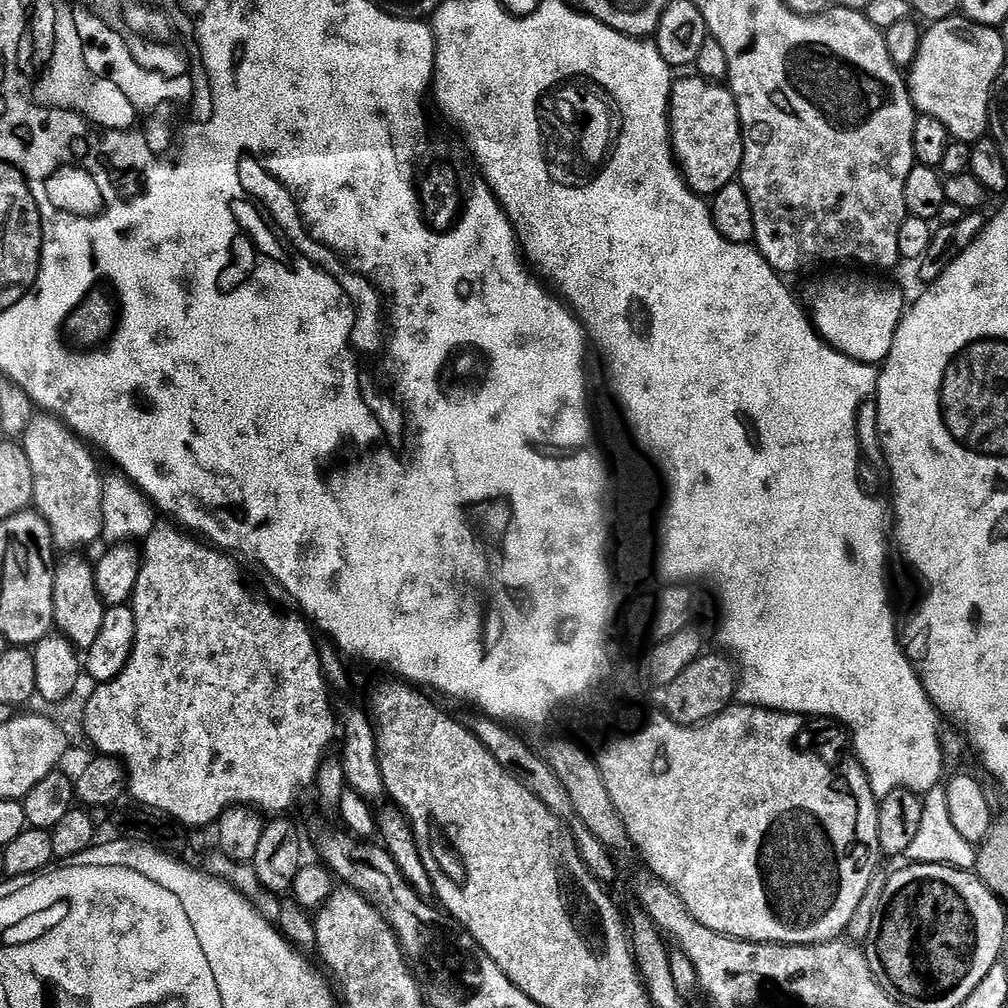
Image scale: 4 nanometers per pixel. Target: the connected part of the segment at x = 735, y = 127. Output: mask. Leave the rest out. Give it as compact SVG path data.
M689 74L672 85L670 109L672 150L688 187L698 196L711 198L739 177L744 139L736 100L723 83Z

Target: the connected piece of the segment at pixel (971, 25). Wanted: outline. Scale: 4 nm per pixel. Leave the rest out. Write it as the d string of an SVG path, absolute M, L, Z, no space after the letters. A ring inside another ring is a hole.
M957 14L948 20L938 20L932 28L920 37L920 49L910 71L906 76L908 91L912 93L912 103L917 113L938 118L942 126L948 128L949 137L953 141L965 140L971 146L977 140L985 139L988 132L988 107L992 97L992 87L996 84L998 74L1006 67L1004 60L1004 40L995 28L987 28Z

